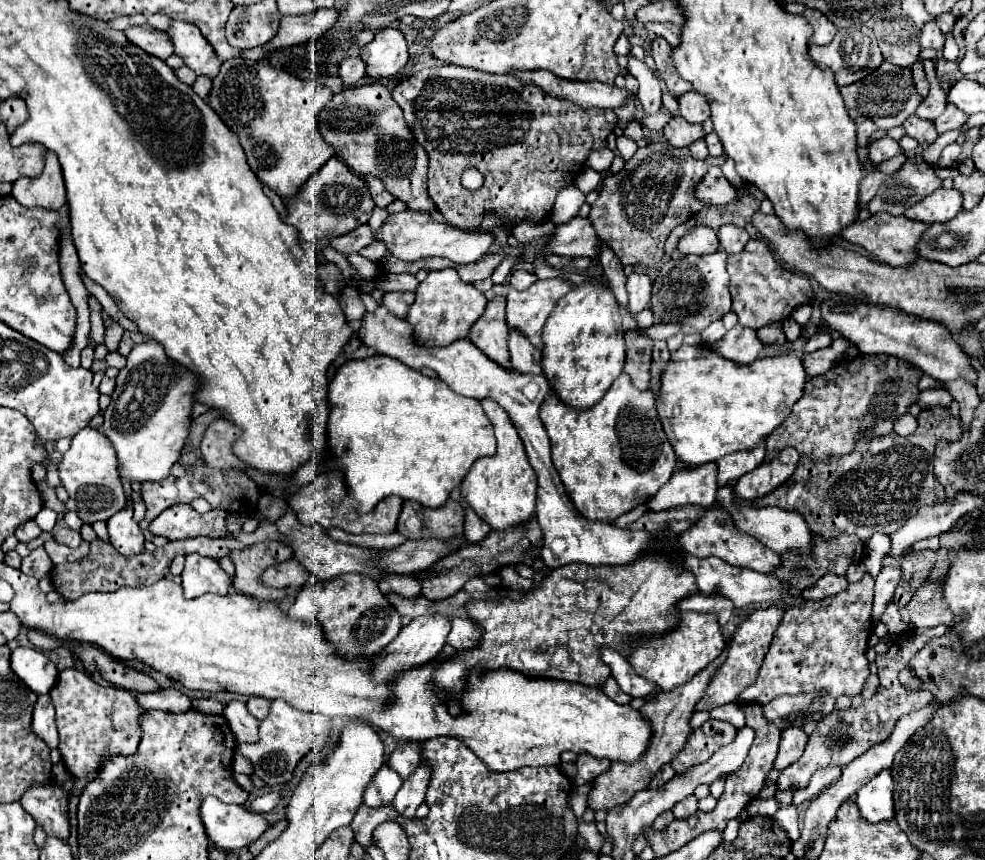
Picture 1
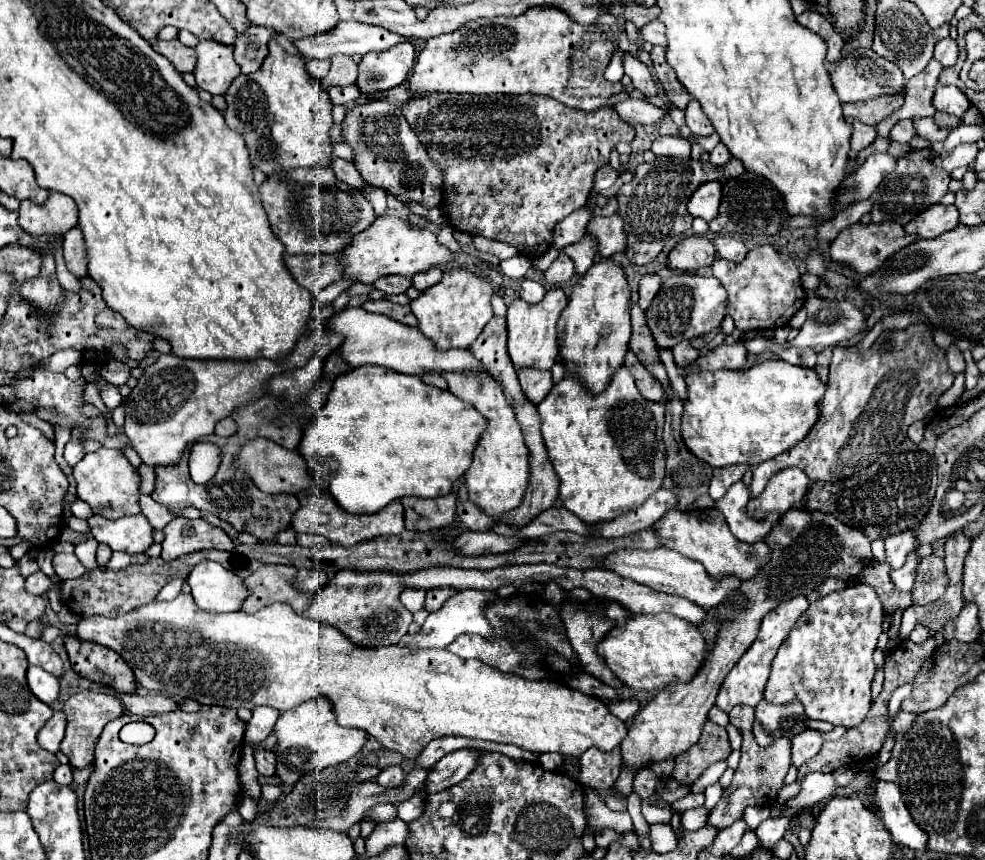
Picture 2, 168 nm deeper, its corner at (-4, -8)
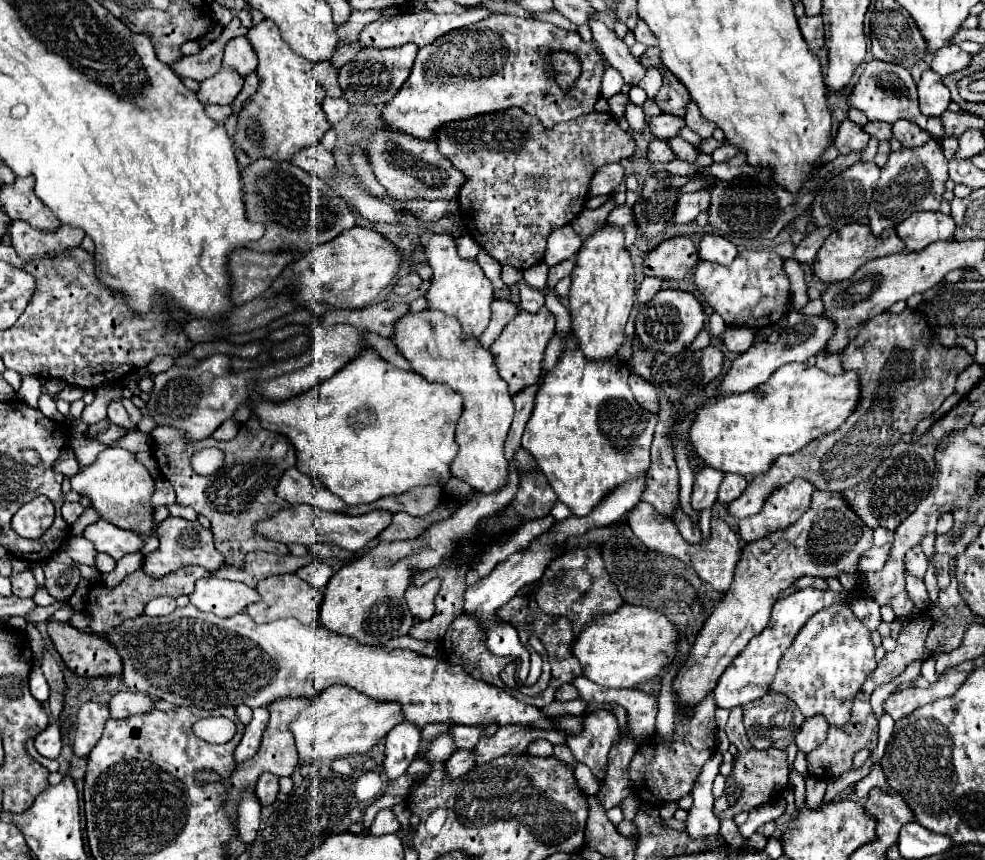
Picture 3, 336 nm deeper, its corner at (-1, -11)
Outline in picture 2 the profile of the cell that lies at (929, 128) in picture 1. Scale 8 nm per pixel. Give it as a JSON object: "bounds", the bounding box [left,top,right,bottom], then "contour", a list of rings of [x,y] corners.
{"bounds":[889,121,915,143],"contour":[[[899,121],[893,129],[891,129],[891,135],[889,139],[893,141],[899,141],[899,143],[909,143],[911,137],[915,137],[915,131],[911,129],[911,121]]]}

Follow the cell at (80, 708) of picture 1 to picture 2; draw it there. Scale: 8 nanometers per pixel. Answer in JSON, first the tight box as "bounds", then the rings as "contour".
{"bounds":[61,691,125,769],"contour":[[[81,691],[81,693],[71,695],[69,701],[65,703],[63,711],[67,715],[67,733],[65,733],[65,739],[61,743],[61,751],[69,757],[69,763],[73,767],[79,767],[79,769],[93,763],[95,743],[97,743],[103,727],[107,725],[107,721],[113,721],[115,717],[125,713],[121,701],[117,697],[95,693],[95,691]]]}

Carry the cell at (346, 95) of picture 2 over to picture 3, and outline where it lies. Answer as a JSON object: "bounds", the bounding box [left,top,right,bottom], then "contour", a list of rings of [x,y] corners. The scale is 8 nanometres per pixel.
{"bounds":[324,96,350,124],"contour":[[[330,96],[324,98],[324,112],[330,124],[336,124],[338,120],[342,120],[348,114],[348,110],[350,110],[350,104],[344,98],[330,98]]]}

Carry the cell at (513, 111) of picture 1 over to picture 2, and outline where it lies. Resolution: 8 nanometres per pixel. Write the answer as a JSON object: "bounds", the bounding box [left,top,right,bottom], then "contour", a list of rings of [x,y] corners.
{"bounds":[401,95,635,259],"contour":[[[491,95],[491,97],[431,97],[409,101],[401,107],[409,125],[445,173],[443,209],[453,229],[505,241],[517,247],[525,257],[537,259],[551,247],[553,227],[569,213],[587,205],[593,175],[599,167],[609,165],[609,153],[617,143],[631,143],[635,129],[625,123],[613,107],[601,107],[591,113],[567,109],[549,97],[531,95]]]}

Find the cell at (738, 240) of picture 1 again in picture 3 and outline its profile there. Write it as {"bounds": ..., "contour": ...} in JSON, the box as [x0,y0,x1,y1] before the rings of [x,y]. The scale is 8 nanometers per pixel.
{"bounds":[698,234,738,264],"contour":[[[706,234],[700,240],[698,252],[700,252],[702,260],[716,262],[716,264],[730,264],[738,254],[738,250],[732,242],[728,242],[722,236],[712,236],[712,234]]]}

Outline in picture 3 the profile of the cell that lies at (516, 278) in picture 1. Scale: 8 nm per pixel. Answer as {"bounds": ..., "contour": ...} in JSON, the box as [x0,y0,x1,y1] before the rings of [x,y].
{"bounds":[518,286,544,312],"contour":[[[522,286],[520,288],[520,302],[518,308],[526,310],[526,312],[538,312],[538,308],[544,304],[544,294],[536,288],[530,286]]]}

